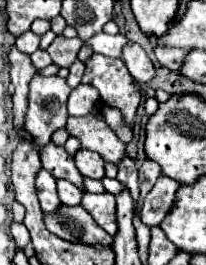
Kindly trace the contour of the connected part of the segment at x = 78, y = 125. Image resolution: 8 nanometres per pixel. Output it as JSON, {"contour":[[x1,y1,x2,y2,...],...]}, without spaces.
{"contour":[[94,115,68,117,66,131,76,137,84,149,96,151,104,161,118,163,126,153,126,145,116,137,116,133]]}

